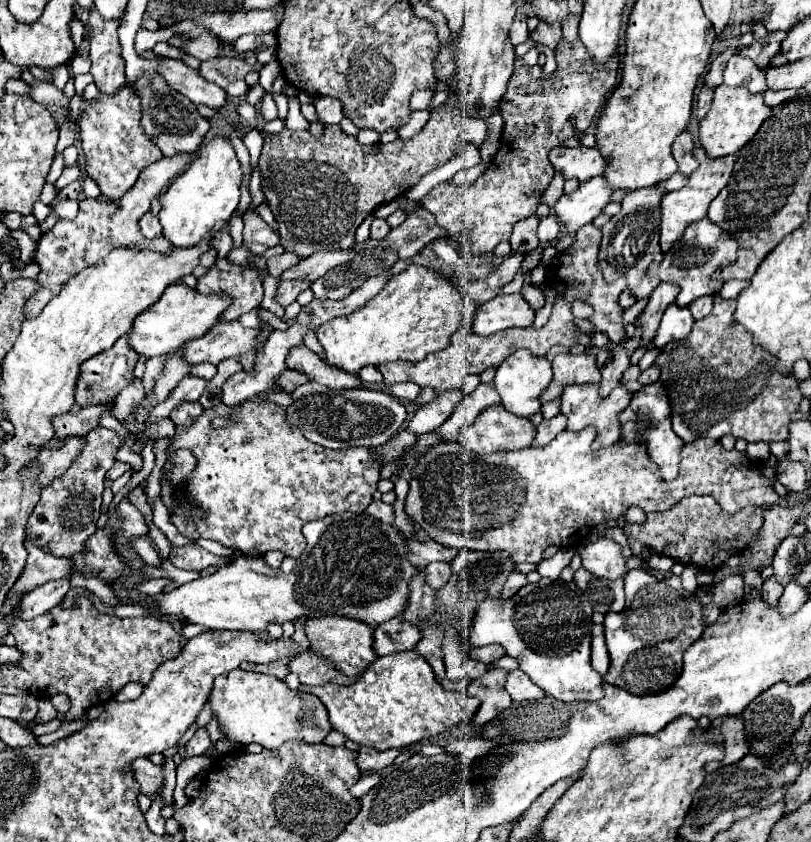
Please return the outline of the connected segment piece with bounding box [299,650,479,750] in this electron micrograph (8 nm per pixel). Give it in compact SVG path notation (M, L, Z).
M415 650L387 654L377 658L351 686L323 684L323 686L299 686L301 692L315 694L329 710L329 722L333 730L345 734L349 740L377 750L405 748L441 734L455 724L465 724L475 714L479 700L467 692L447 692L435 680L435 674L427 660Z

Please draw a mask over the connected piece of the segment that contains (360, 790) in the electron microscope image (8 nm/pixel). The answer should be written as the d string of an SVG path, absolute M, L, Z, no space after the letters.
M367 776L367 778L361 778L355 786L351 786L351 794L353 794L355 798L361 798L361 796L365 796L377 782L379 782L379 776Z

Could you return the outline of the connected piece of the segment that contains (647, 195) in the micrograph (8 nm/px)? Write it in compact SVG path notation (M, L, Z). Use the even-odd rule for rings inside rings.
M643 188L629 192L621 202L621 212L615 214L601 228L603 240L599 248L599 268L603 272L603 278L605 282L625 278L629 294L637 300L647 298L659 284L659 278L647 278L645 272L649 264L663 260L663 252L659 248L659 200L663 194L665 190L659 188Z

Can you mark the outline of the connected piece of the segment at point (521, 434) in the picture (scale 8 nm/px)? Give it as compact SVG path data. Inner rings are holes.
M501 404L489 406L471 428L463 428L459 444L467 452L493 454L531 446L535 426L527 418L507 412Z

